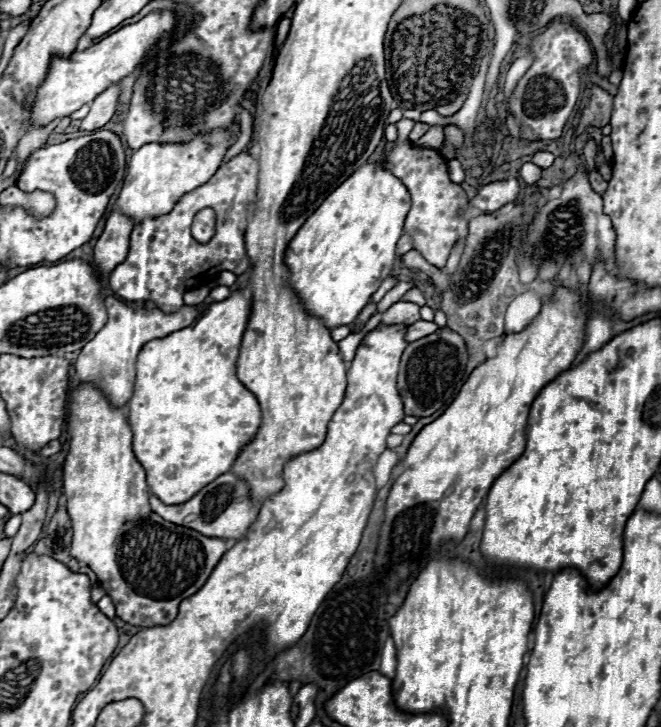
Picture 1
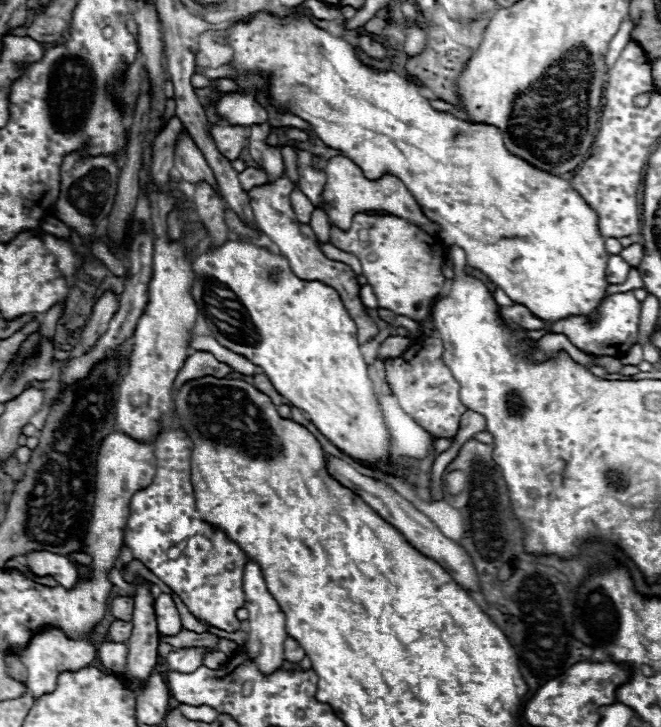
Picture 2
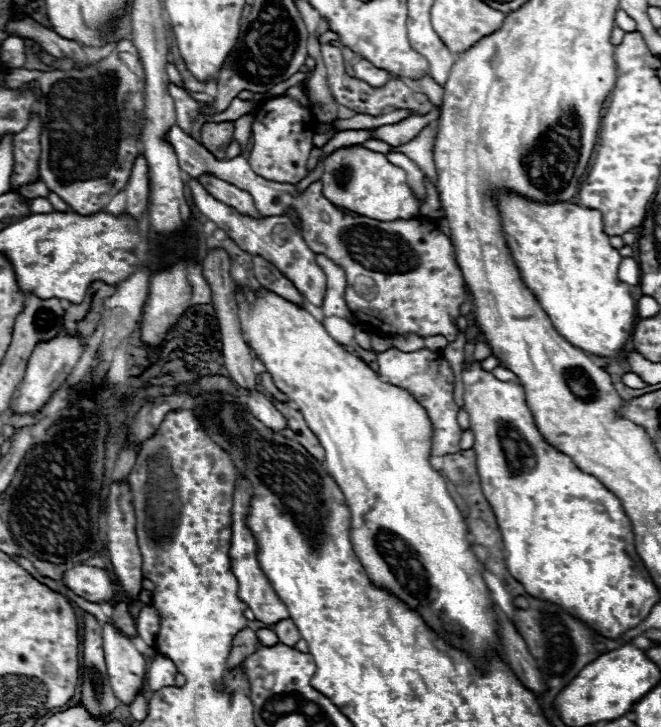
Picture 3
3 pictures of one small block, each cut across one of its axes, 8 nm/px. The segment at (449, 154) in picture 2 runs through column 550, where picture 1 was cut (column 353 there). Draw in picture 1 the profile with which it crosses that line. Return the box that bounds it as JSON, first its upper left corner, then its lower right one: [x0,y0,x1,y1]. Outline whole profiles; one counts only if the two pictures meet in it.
[284,162,408,330]

